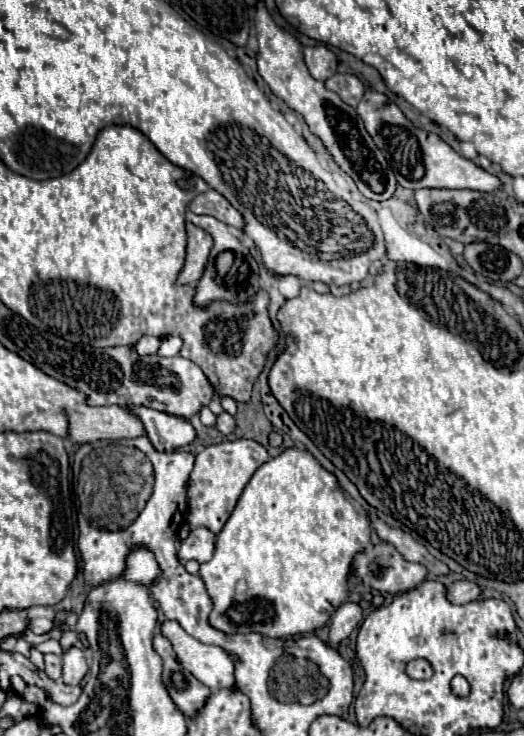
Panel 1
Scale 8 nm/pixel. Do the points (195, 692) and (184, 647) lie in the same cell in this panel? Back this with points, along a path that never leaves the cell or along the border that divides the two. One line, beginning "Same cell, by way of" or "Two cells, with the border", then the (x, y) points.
Two cells, with the border (160, 632), (172, 643), (174, 652), (182, 666), (188, 672), (191, 672), (196, 680), (208, 686), (211, 693)

